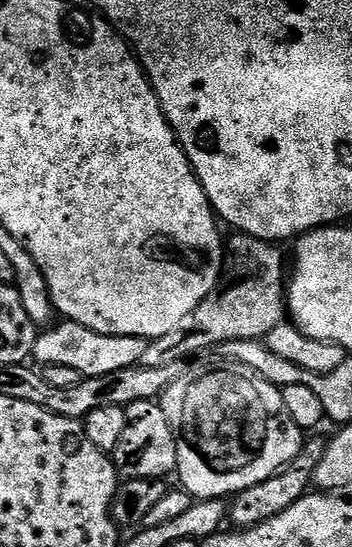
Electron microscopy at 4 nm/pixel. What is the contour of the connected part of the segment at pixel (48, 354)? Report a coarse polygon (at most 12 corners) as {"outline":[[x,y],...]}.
{"outline":[[60,321],[32,359],[102,377],[142,361],[149,340]]}

